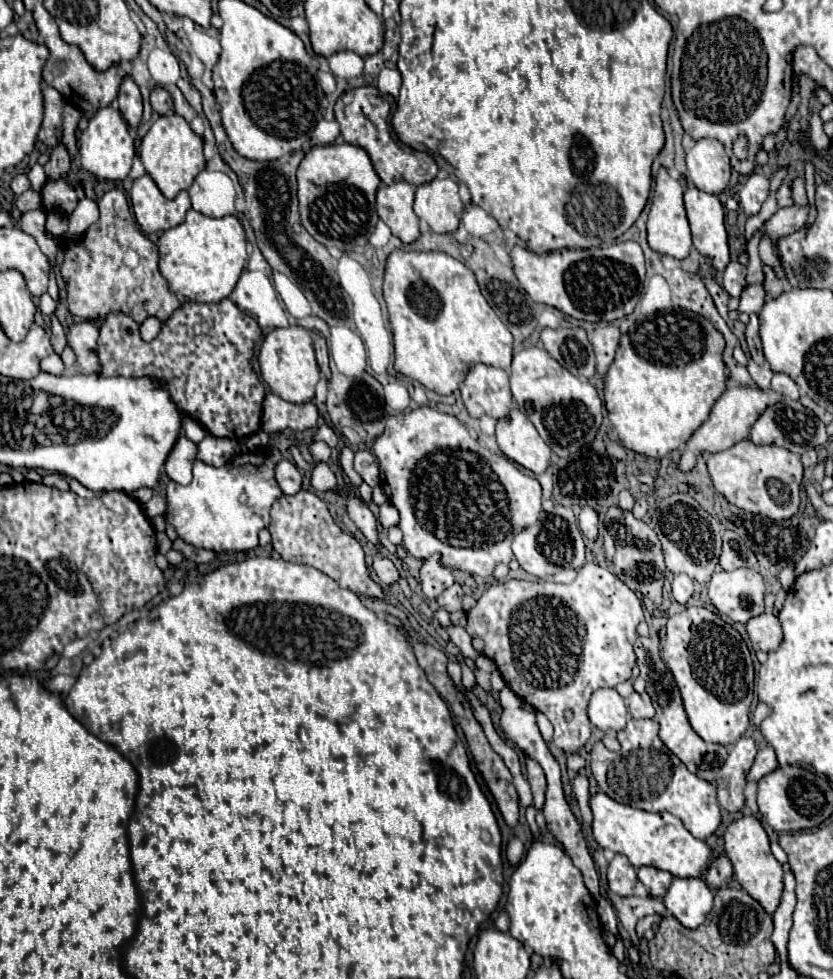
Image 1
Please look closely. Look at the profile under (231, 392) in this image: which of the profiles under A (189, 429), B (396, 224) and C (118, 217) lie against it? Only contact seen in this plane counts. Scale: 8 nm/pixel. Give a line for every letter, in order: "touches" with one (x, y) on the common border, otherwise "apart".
A: touches (196, 421)
B: apart
C: touches (124, 315)

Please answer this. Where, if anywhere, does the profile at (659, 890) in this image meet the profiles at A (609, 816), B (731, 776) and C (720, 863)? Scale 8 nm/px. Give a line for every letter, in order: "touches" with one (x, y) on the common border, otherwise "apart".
A: touches (658, 869)
B: apart
C: apart

